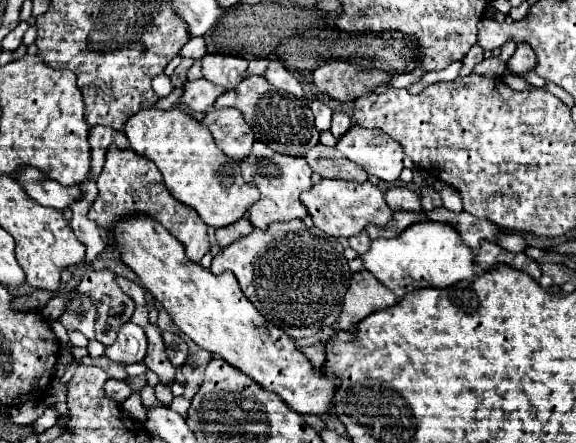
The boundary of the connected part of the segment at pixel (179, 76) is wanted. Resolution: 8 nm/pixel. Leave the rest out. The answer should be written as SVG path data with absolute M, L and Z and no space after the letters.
M183 58L183 62L173 70L173 74L171 74L171 84L173 84L173 88L185 84L185 80L187 80L187 70L189 70L191 66L193 66L193 60L191 60L191 58Z

